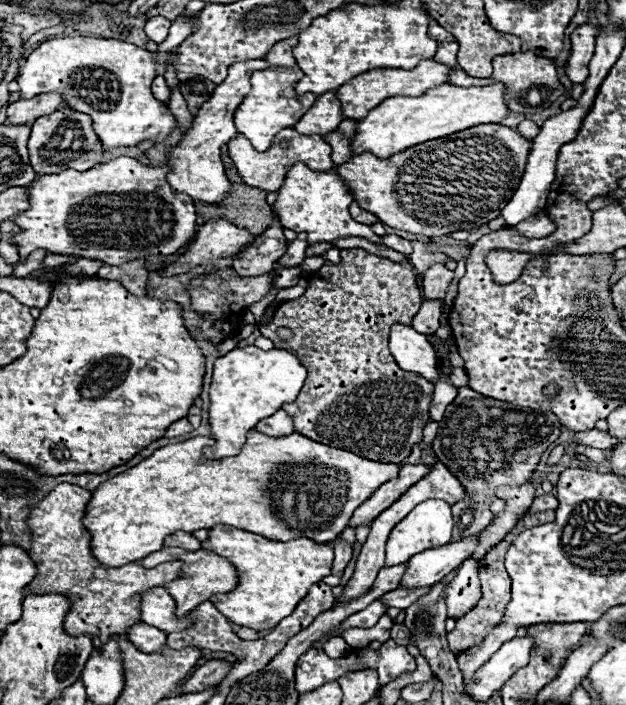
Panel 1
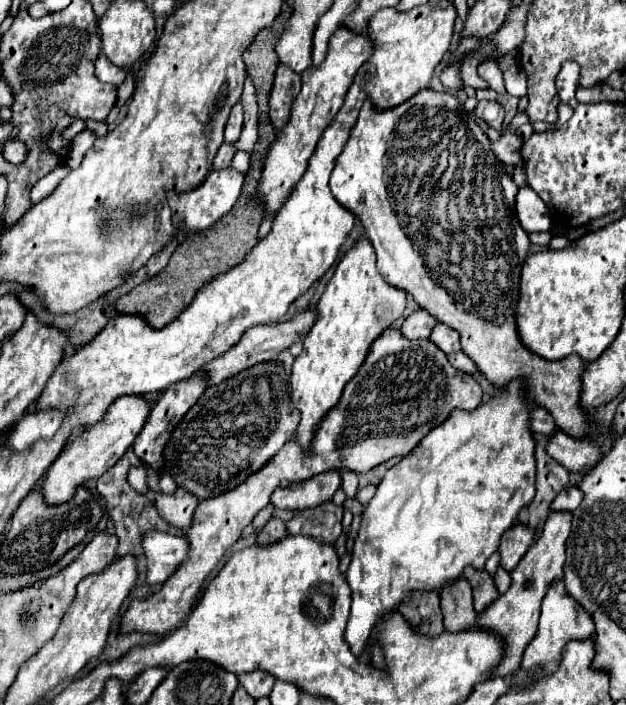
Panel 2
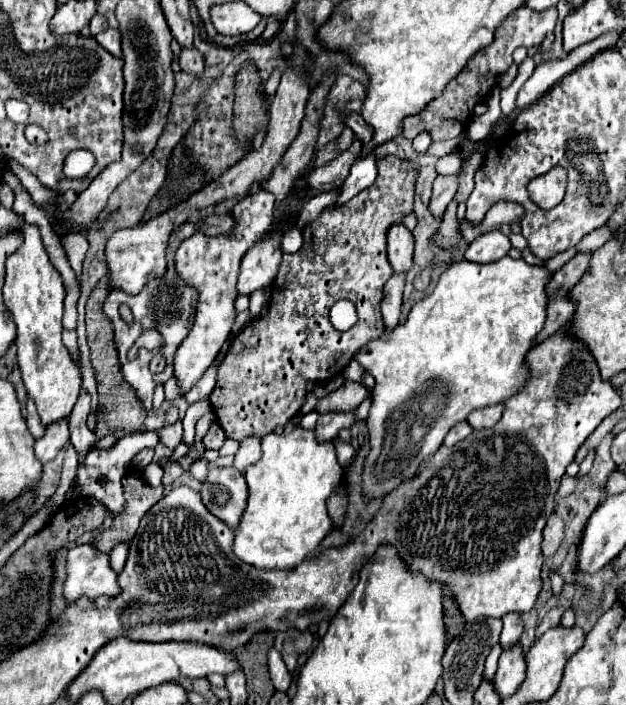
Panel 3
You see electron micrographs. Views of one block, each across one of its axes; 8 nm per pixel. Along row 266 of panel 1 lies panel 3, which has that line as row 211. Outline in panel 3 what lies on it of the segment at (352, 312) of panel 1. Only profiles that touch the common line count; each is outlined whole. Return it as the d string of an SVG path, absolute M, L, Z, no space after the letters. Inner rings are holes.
M392 154L376 158L376 164L378 178L372 186L342 206L324 208L314 222L304 226L302 248L294 254L282 254L278 274L270 286L268 314L248 322L248 326L232 340L230 350L216 372L216 386L210 394L210 404L216 420L228 438L238 442L248 436L264 438L264 434L270 434L276 426L288 424L306 402L308 382L322 384L340 376L348 362L354 358L356 350L384 334L380 300L386 280L394 274L384 250L386 234L388 226L394 226L400 222L400 218L412 212L418 168L412 160L402 160ZM338 300L350 300L358 312L358 322L348 332L338 332L330 324L328 312Z

